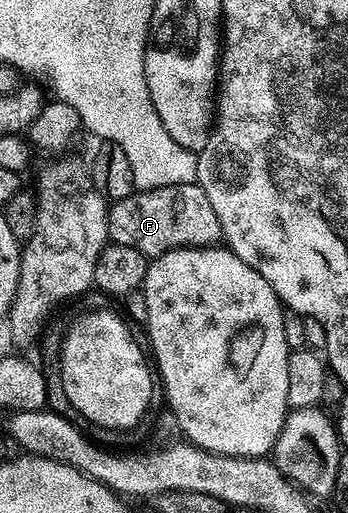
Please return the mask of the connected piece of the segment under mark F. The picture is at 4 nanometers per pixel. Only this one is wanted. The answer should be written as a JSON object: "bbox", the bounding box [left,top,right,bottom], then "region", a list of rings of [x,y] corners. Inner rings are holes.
{"bbox":[107,182,222,259],"region":[[[197,182],[136,190],[114,200],[107,210],[109,239],[138,249],[148,259],[157,258],[173,248],[212,246],[222,238],[215,209]]]}

